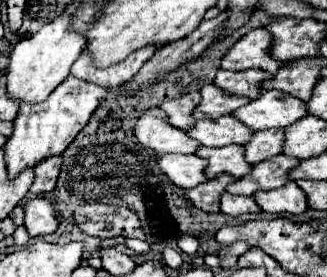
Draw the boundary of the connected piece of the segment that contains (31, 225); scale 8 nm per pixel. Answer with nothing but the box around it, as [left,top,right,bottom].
[25,198,59,236]

